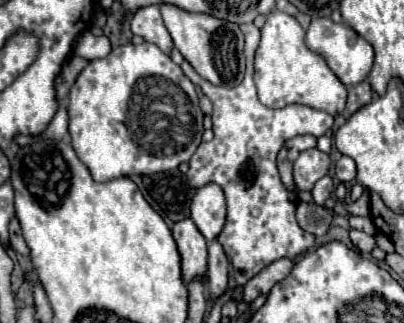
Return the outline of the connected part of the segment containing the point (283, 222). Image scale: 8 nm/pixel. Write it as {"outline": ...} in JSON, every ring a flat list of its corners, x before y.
{"outline":[[243,23,239,27,245,35,247,57,247,73,241,85,233,89,211,85,187,61,181,63,181,69,213,101,211,117,215,133,215,137,207,143,201,143,189,159,187,181,195,189,207,183,219,183,223,187,227,197,227,221,223,231,219,233,219,241,223,243,223,249,231,259,237,285,245,285,269,263,281,257,295,259,315,245,315,235,307,231,303,233,303,229,297,225,297,195,293,191,287,191,281,183,275,159,287,139,293,139,297,135,325,135,325,131,333,125,333,117,325,111,305,105,285,105,281,109,261,105,253,83,253,55,255,47,259,45,261,31,253,23]]}

